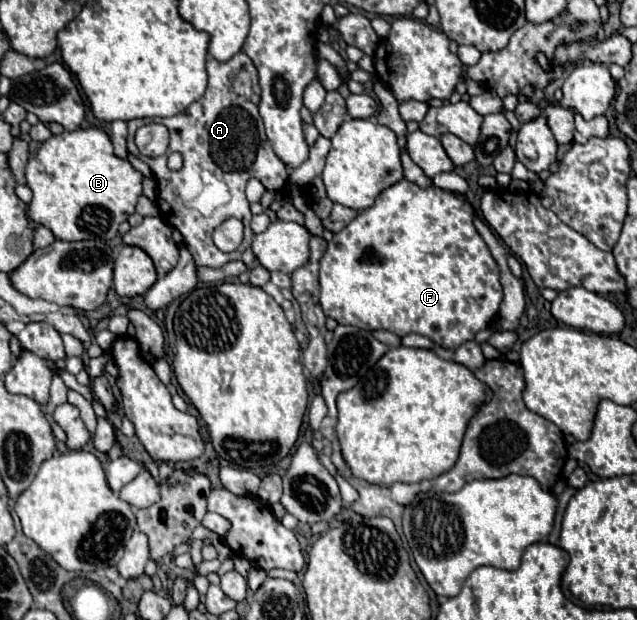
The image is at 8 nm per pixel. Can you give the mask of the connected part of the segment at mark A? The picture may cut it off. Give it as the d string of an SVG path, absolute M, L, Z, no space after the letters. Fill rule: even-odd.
M242 51L224 63L208 57L206 71L208 71L208 89L204 97L194 101L186 111L178 115L156 119L170 131L172 153L178 151L186 159L182 169L170 171L166 167L168 155L144 157L138 153L134 145L134 133L140 125L148 123L146 119L134 119L128 123L128 153L140 157L154 171L158 183L160 215L168 225L176 227L184 235L184 243L186 247L190 247L198 267L218 269L228 261L240 259L244 249L248 249L254 239L254 233L250 229L252 213L244 195L246 181L250 177L256 177L262 183L284 185L288 179L288 169L274 155L270 141L266 139L264 133L264 123L258 113L260 103L258 71L252 59ZM228 217L236 217L244 223L244 241L232 253L224 253L216 249L212 243L212 231Z

